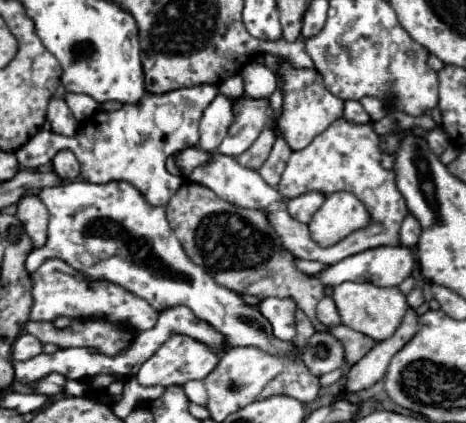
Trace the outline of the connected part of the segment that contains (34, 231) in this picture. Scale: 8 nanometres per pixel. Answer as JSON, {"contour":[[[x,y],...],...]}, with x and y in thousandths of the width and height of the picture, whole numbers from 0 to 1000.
{"contour":[[[75,461],[49,466],[41,475],[41,485],[36,485],[36,518],[49,527],[49,537],[54,537],[58,556],[67,560],[75,589],[97,579],[105,504],[101,504],[97,485]]]}

